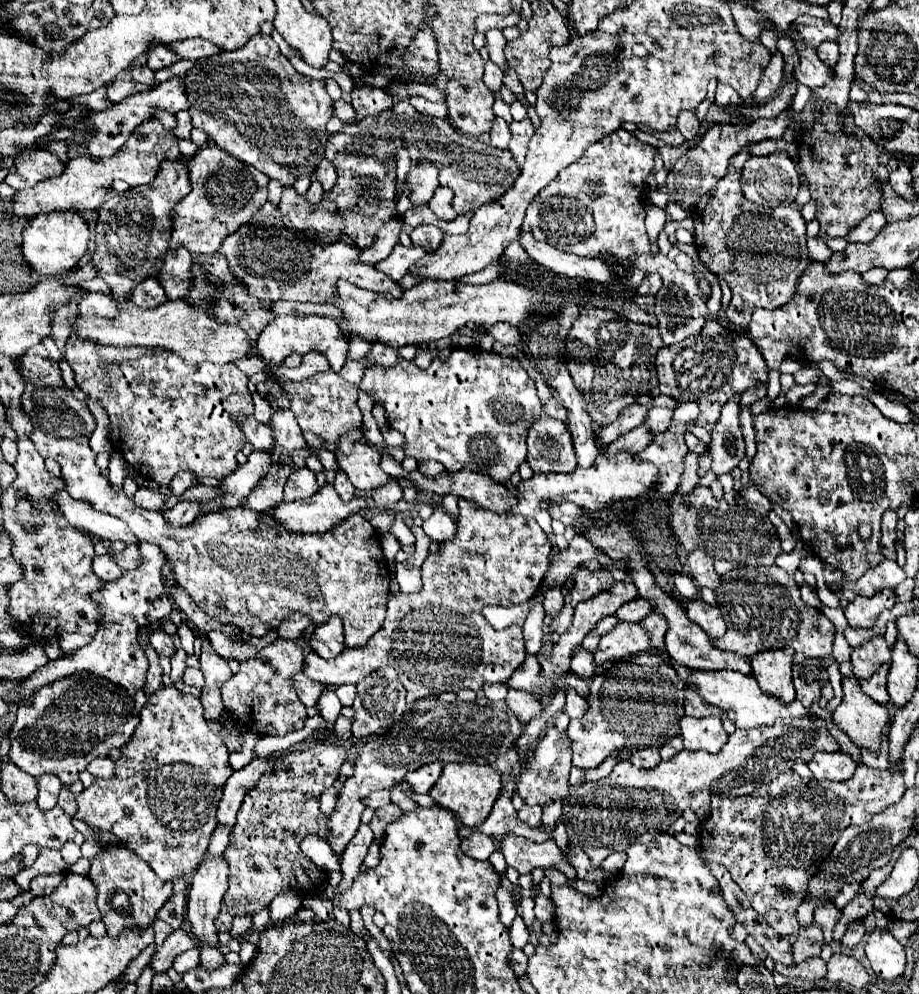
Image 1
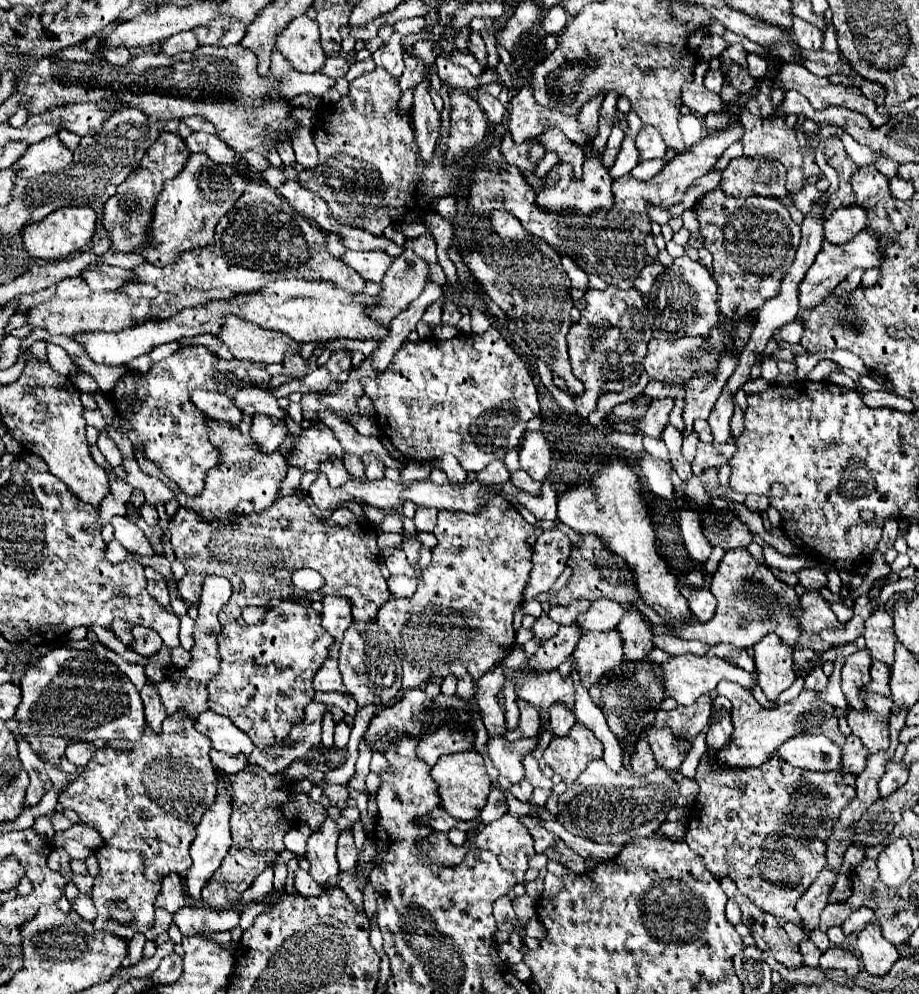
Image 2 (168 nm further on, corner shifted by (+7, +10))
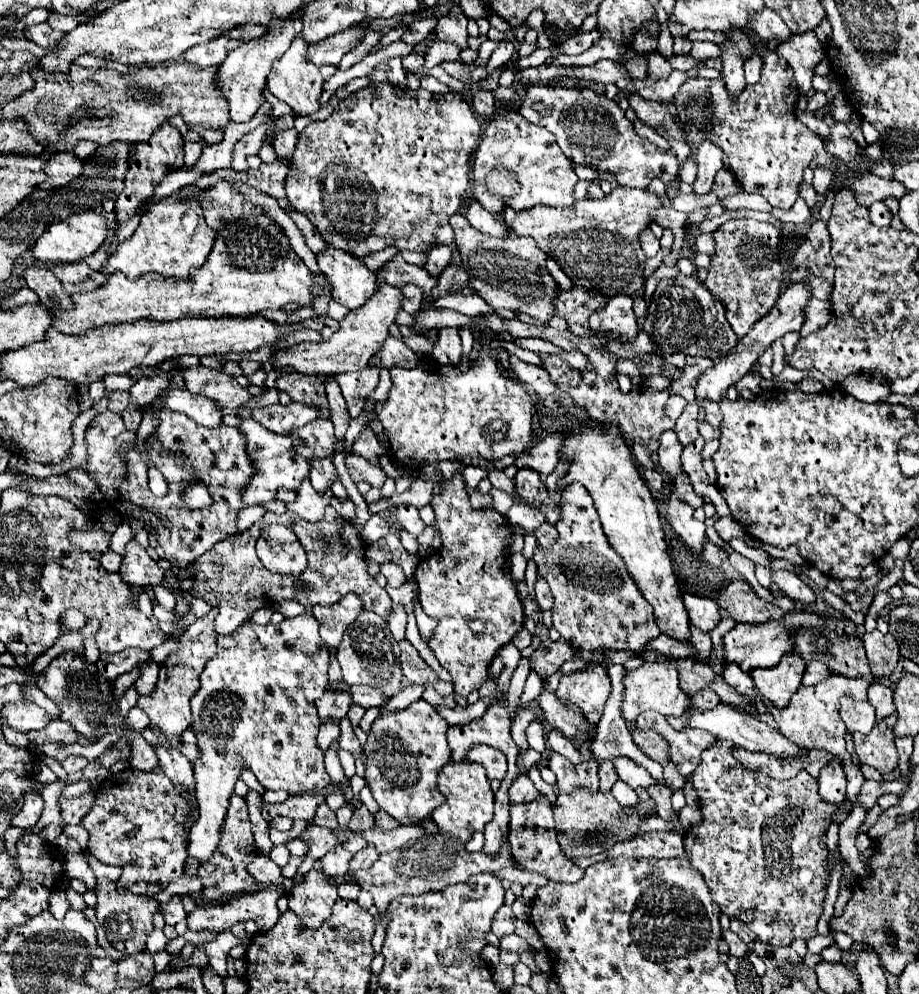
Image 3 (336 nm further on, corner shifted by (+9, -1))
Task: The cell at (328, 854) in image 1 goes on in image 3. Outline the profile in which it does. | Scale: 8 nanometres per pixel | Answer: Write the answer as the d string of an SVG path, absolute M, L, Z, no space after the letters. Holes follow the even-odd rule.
M274 845L272 851L270 851L270 857L278 867L284 867L288 863L288 859L290 859L290 851L288 851L286 845Z

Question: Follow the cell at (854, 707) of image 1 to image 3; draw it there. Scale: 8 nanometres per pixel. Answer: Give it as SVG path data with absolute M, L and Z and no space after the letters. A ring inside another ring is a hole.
M896 713L888 715L886 721L876 723L874 731L870 731L868 735L854 733L854 747L858 759L864 765L874 767L882 775L890 773L898 765L898 753L896 753L894 733L892 733L894 723L896 723Z

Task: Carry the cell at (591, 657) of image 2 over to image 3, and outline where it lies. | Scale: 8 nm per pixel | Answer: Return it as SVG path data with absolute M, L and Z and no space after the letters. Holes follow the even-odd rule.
M590 663L582 671L562 675L556 695L564 703L578 705L590 723L598 723L610 695L610 675L604 665Z

